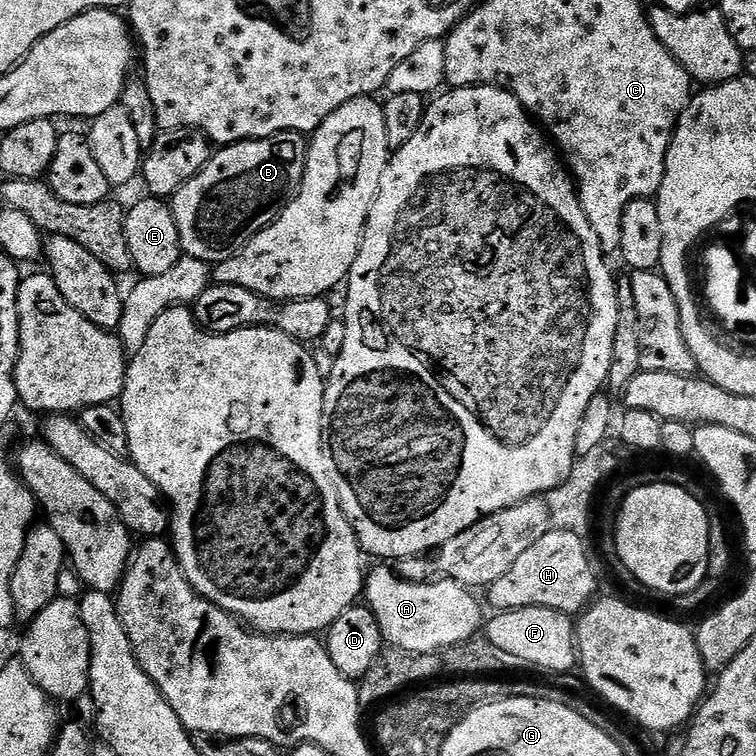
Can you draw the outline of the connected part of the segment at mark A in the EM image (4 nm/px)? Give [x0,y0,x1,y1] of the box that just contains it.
[363,566,481,652]

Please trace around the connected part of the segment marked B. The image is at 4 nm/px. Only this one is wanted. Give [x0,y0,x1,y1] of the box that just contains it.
[170,132,309,266]

